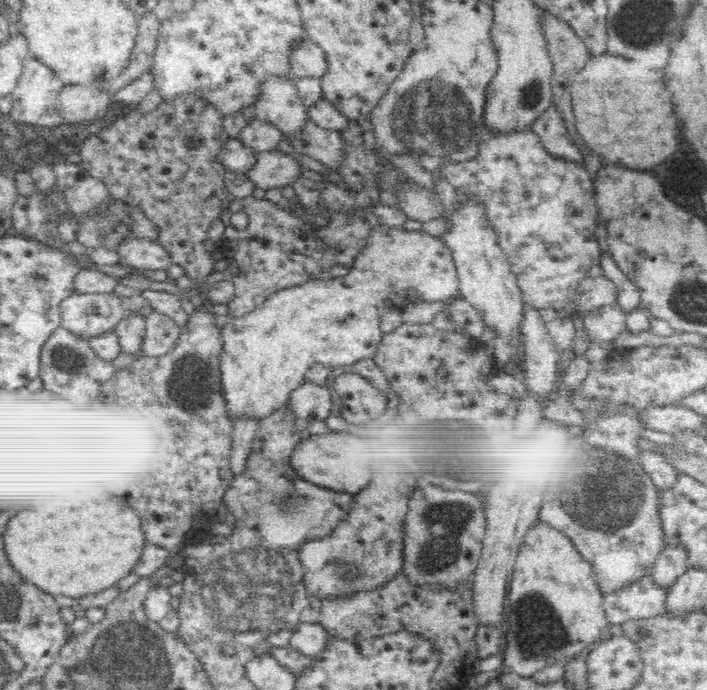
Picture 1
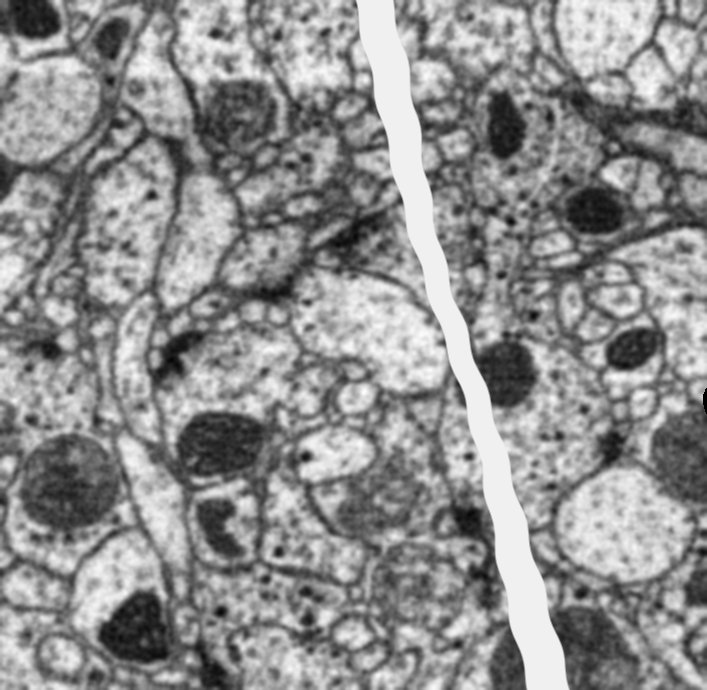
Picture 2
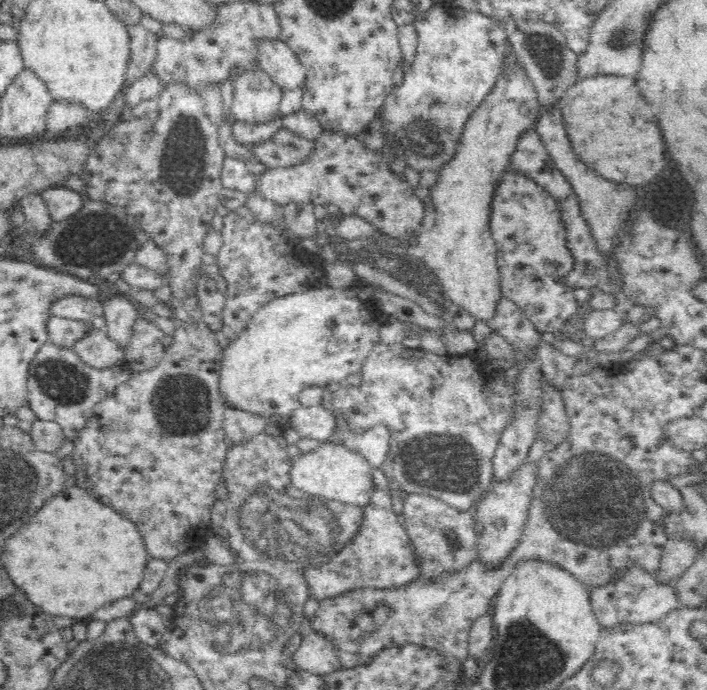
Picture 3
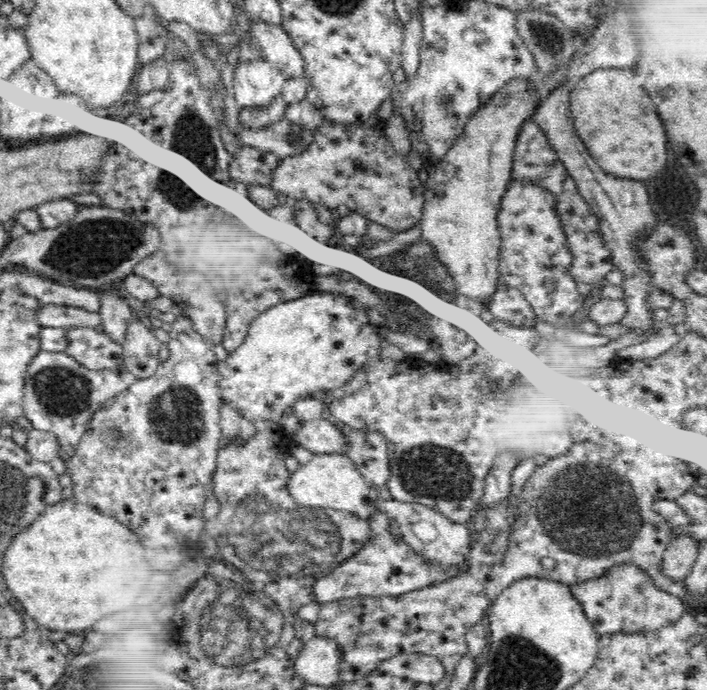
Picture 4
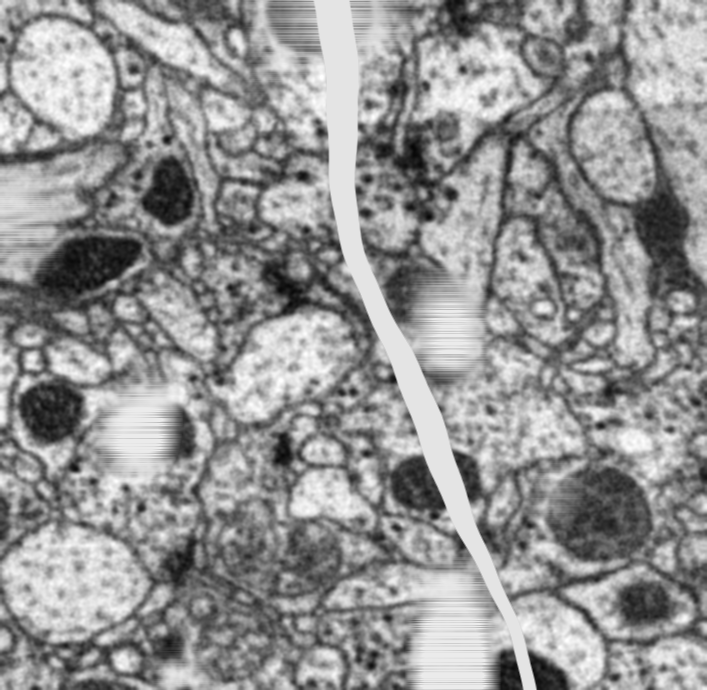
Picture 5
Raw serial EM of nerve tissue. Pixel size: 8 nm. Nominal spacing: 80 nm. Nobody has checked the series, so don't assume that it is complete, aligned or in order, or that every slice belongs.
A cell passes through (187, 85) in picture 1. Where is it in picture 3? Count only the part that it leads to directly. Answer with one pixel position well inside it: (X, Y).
(229, 47)

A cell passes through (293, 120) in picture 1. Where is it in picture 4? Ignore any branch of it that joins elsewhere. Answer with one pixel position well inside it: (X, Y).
(257, 84)

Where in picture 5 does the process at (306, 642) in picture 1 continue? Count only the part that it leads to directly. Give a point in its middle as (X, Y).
(322, 670)

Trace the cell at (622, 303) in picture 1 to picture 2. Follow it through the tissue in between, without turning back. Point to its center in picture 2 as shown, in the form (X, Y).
(62, 255)

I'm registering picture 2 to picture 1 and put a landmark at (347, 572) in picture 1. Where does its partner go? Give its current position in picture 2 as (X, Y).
(325, 565)

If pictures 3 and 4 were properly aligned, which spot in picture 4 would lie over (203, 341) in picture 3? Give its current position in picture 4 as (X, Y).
(199, 349)

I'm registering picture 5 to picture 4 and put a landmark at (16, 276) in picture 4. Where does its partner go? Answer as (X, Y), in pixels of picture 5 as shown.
(0, 295)

